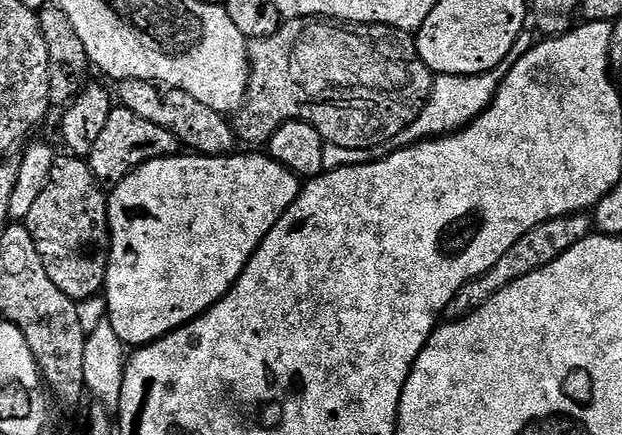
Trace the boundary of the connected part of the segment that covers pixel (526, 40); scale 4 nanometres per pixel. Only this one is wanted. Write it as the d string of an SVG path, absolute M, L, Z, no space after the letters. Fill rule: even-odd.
M527 29L519 35L518 40L513 44L511 53L504 58L496 69L488 71L482 75L438 75L433 80L433 88L429 94L429 100L419 113L419 117L403 133L399 133L393 138L392 146L411 147L414 143L419 143L423 139L436 139L443 135L452 135L455 131L460 131L473 120L478 119L491 105L499 85L505 79L507 73L532 49L537 39L532 30Z

